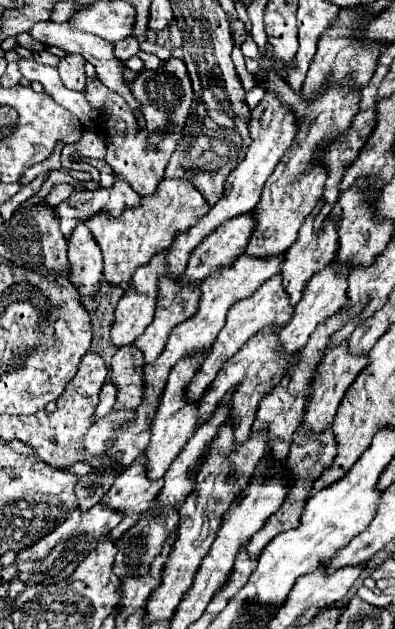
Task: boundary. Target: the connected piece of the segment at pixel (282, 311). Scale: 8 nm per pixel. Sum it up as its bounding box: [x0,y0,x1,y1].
[185,276,293,404]

